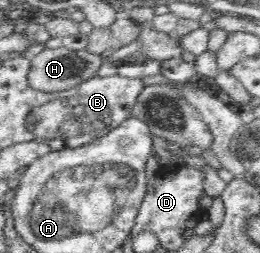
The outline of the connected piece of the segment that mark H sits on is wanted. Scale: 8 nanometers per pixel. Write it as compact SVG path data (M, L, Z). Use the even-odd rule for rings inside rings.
M44 48L30 60L28 86L45 93L63 91L96 77L102 64L99 55L86 49Z

